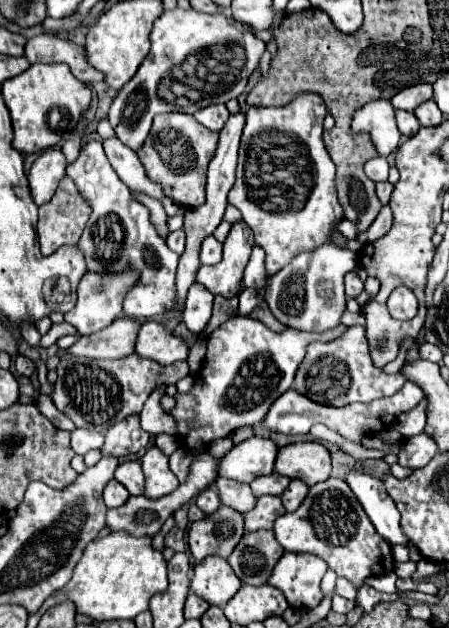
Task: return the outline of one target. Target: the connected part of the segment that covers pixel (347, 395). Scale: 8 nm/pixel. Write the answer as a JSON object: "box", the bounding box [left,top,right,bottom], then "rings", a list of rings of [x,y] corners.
{"box":[292,325,406,407],"rings":[[[354,325],[336,341],[310,343],[304,361],[296,371],[296,379],[292,387],[316,403],[342,407],[356,401],[370,403],[378,397],[394,395],[404,383],[406,383],[406,377],[402,373],[388,375],[384,373],[384,369],[378,369],[372,363],[370,347],[366,341],[366,329],[360,325]]]}

